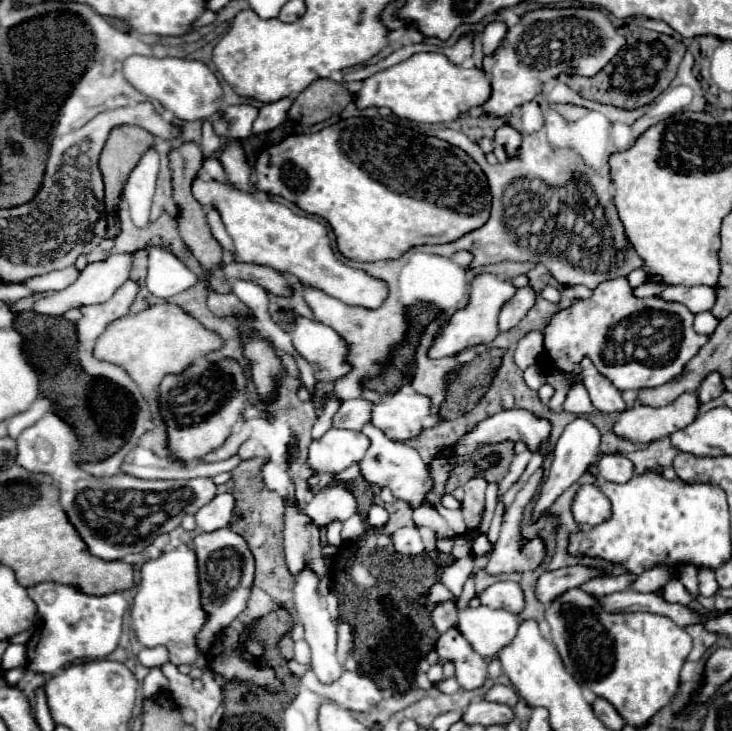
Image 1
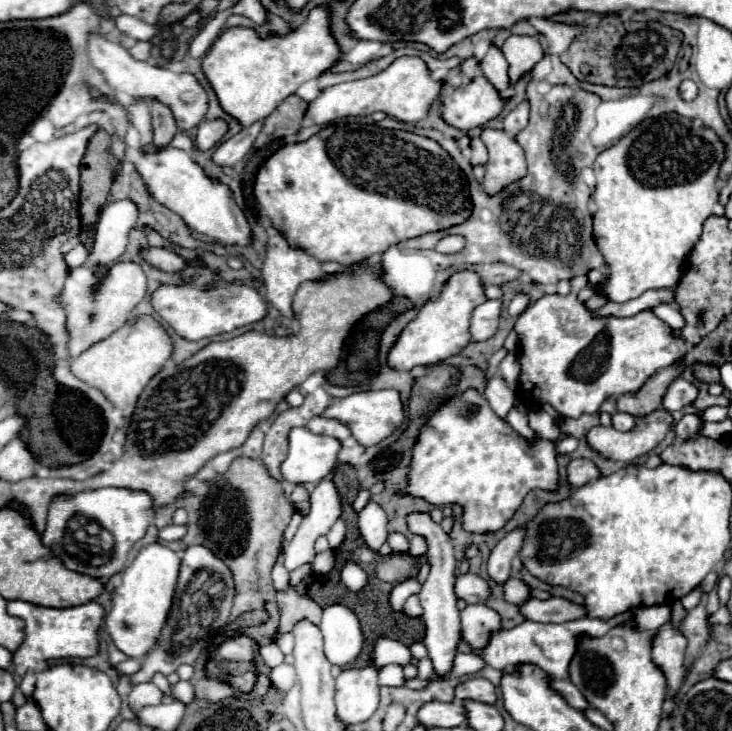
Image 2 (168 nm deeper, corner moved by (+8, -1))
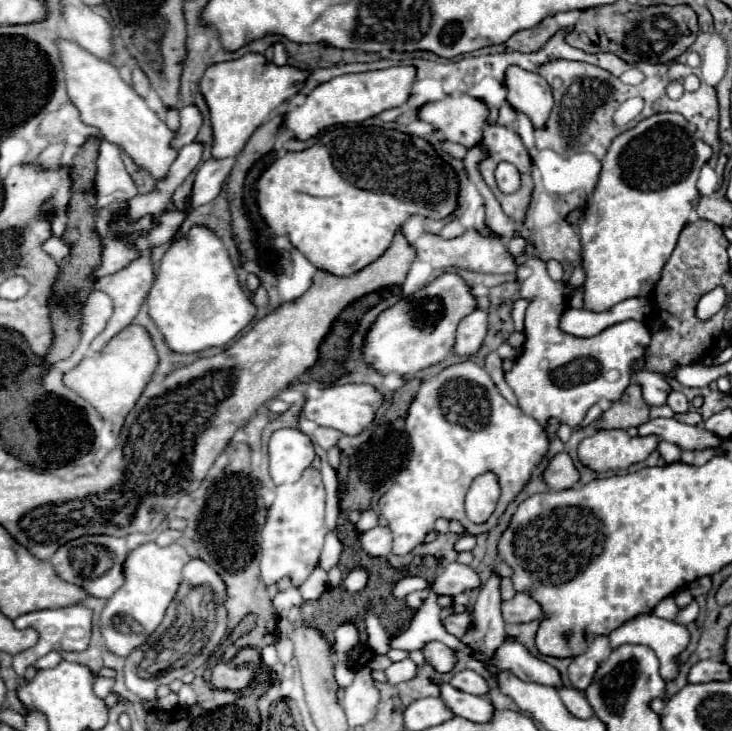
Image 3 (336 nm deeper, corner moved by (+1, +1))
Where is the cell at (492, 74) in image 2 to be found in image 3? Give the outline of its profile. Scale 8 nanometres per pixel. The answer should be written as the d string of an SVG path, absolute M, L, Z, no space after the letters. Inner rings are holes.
M511 66L505 72L505 86L507 86L507 102L525 114L535 128L545 128L551 108L553 108L553 94L545 78L535 72L527 72L519 66Z

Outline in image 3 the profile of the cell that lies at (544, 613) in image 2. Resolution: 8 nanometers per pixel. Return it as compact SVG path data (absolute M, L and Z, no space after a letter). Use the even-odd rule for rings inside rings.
M525 592L515 594L511 600L501 604L501 612L507 624L521 624L521 622L533 622L541 616L541 608L539 604L535 604L535 600L531 600L531 596L527 596Z

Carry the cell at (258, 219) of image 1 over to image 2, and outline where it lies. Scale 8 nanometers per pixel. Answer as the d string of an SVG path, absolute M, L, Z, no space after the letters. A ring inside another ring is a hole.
M172 146L162 150L128 150L126 160L134 162L138 174L146 182L152 196L174 210L192 230L220 240L228 246L250 246L254 240L252 226L246 214L238 208L232 190L206 174L206 170L194 160L192 152L182 152Z

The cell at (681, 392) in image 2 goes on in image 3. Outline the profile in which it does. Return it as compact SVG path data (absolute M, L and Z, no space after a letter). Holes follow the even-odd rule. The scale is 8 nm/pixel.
M639 368L633 372L633 380L641 386L643 400L649 406L663 406L667 402L667 392L671 392L671 388L663 376L655 376L653 372Z

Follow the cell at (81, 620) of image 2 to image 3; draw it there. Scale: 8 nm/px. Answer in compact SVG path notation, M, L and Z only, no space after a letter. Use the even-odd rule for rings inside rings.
M75 604L75 606L67 606L67 608L57 608L57 610L37 610L37 612L29 612L29 614L15 618L13 620L15 628L19 628L19 630L35 628L39 632L39 642L33 648L29 648L13 658L15 672L19 676L23 676L27 666L35 664L41 656L45 656L51 650L57 650L57 652L61 652L61 650L73 650L73 652L85 650L89 644L89 636L91 636L91 616L93 616L93 612L89 608Z

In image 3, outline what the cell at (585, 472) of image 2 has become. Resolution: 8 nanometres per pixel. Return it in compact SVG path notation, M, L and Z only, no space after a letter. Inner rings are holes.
M567 452L555 454L543 470L543 482L551 490L567 490L579 482L579 472Z

